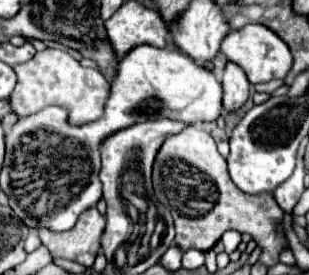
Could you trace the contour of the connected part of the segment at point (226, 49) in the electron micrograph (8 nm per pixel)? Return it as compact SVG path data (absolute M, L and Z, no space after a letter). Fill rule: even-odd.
M247 24L241 30L231 30L221 42L221 54L229 62L239 64L243 68L243 72L247 74L247 80L251 80L251 84L269 82L273 78L283 80L293 66L293 56L291 56L291 50L287 48L287 44L263 24Z

